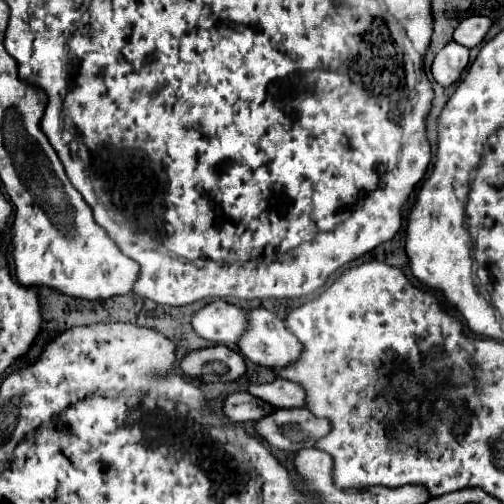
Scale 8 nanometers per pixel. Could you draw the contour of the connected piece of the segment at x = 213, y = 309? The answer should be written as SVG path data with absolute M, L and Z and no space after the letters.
M213 300L193 316L191 324L201 338L235 346L249 326L249 312L225 300Z

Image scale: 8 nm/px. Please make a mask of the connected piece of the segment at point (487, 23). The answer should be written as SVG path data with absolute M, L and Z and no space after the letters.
M469 16L457 26L453 40L465 48L473 48L483 42L489 28L491 28L491 20L487 16Z

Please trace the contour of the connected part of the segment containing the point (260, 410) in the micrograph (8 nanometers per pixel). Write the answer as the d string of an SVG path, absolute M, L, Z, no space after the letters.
M249 392L243 394L231 394L225 400L225 414L233 422L257 422L265 414L271 414L271 410L277 410L275 406L269 406L267 402L261 402L259 398L251 396Z

